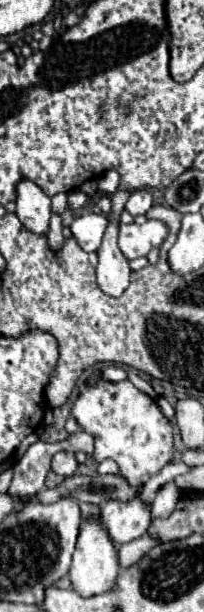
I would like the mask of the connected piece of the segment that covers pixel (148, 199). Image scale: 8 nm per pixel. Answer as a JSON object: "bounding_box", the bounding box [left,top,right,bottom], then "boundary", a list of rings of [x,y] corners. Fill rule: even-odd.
{"bounding_box":[126,189,152,215],"boundary":[[[140,189],[140,191],[132,191],[130,193],[130,199],[126,203],[126,211],[130,215],[144,215],[148,209],[152,207],[152,195],[146,191],[146,189]]]}

